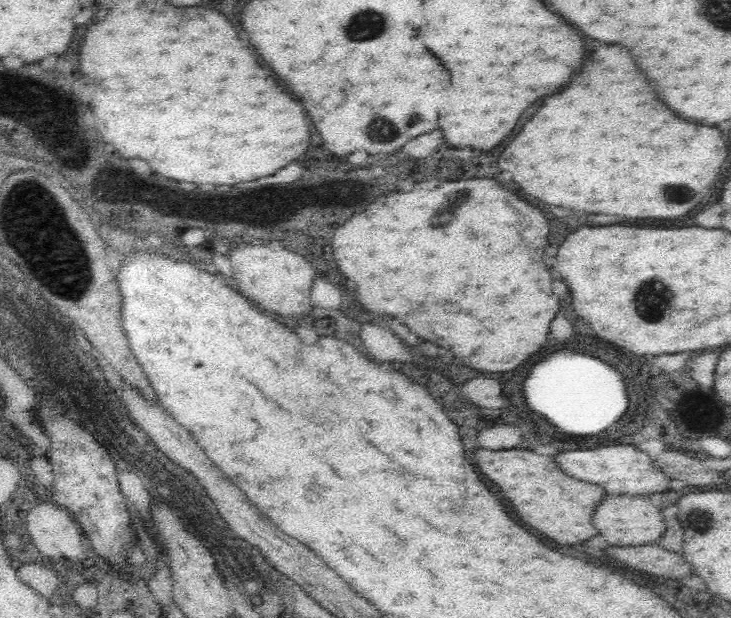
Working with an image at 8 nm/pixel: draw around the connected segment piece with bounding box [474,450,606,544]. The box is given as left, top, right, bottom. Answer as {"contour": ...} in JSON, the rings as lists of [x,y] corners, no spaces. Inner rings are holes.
{"contour":[[[480,450],[474,452],[474,462],[480,474],[494,482],[500,494],[504,494],[516,516],[546,538],[558,544],[574,544],[596,534],[592,512],[606,492],[596,484],[584,484],[564,476],[550,456],[538,456],[528,450]]]}

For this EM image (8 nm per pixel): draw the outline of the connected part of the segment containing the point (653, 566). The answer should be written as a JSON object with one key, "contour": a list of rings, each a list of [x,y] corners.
{"contour":[[[655,544],[650,546],[606,546],[604,554],[612,560],[618,560],[630,568],[644,570],[650,574],[666,576],[666,578],[680,578],[690,572],[690,564],[684,562],[678,554],[658,548]]]}

